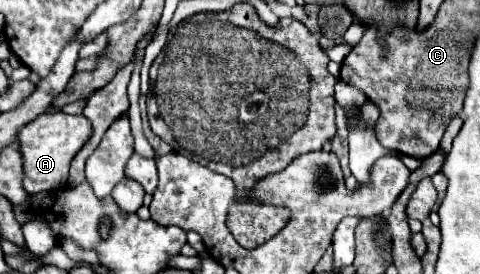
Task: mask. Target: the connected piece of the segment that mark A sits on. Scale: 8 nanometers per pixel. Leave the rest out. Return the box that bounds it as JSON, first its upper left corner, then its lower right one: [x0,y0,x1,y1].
[16,112,90,194]

